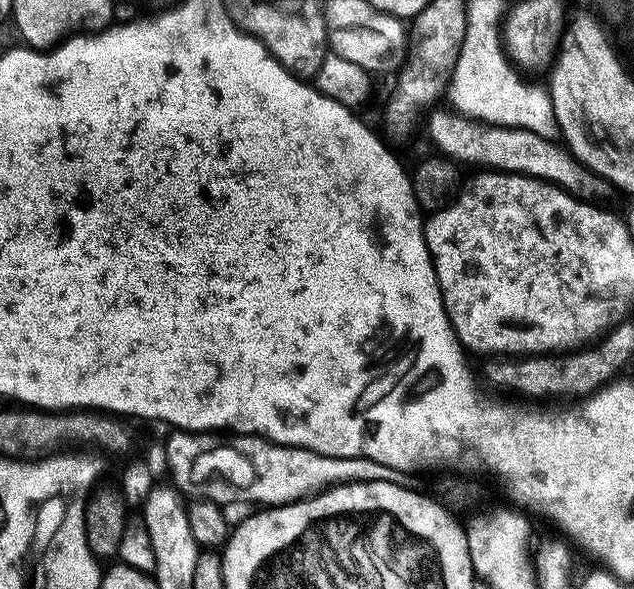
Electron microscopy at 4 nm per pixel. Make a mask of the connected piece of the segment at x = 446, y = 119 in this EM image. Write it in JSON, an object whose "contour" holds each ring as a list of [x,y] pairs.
{"contour":[[[435,109],[428,117],[428,132],[433,142],[443,155],[459,163],[481,164],[484,170],[497,172],[521,172],[524,176],[537,176],[539,180],[547,180],[549,184],[556,184],[566,192],[579,196],[584,192],[581,200],[588,201],[588,192],[600,192],[600,202],[607,201],[613,195],[611,184],[603,180],[597,172],[585,166],[573,152],[559,139],[539,136],[530,130],[521,128],[498,128],[485,126],[479,120],[471,120],[452,110]]]}

